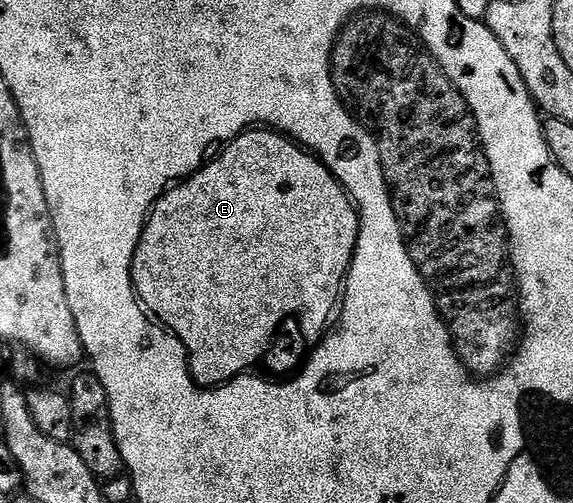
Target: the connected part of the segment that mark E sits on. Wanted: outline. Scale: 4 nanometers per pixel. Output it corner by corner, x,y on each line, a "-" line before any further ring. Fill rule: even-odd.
252,119
252,123
244,123
236,135
220,139
220,143
216,143
216,151
208,151
208,155
204,155
204,159
200,159
192,171
184,171
184,175
167,183
164,194
152,206
152,212
148,214
142,229
132,268
132,286
136,288
136,299
148,318
159,323
172,339
176,339
176,343
180,343
180,351
184,351
184,375
188,375
192,391
200,391
200,395
228,391
238,377
252,379
252,383
264,383
264,387
292,387
292,383
300,383
300,379
304,379
304,371
308,371
310,360
320,355
320,347
324,347
328,339
336,339
336,335
340,335
340,327
344,327
344,311
348,311
348,287
352,287
352,271
356,271
359,232
358,200
356,195
352,195
352,187
348,187
348,183
344,183
344,179
332,171
332,163
328,163
328,159
324,159
324,155
320,155
312,143
304,143
300,135
292,135
288,127
272,123
272,119
-
326,311
334,321
324,325
320,333
320,313
324,315

